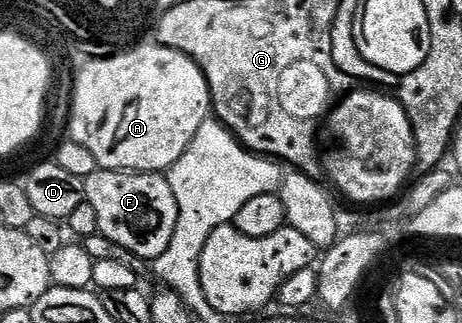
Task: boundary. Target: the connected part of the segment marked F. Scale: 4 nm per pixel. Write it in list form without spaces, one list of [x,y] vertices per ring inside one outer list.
[[[99,168],[83,181],[85,201],[95,208],[97,228],[103,237],[144,260],[167,252],[167,244],[171,244],[171,235],[179,220],[179,204],[175,204],[175,192],[171,192],[164,173],[138,174]]]

